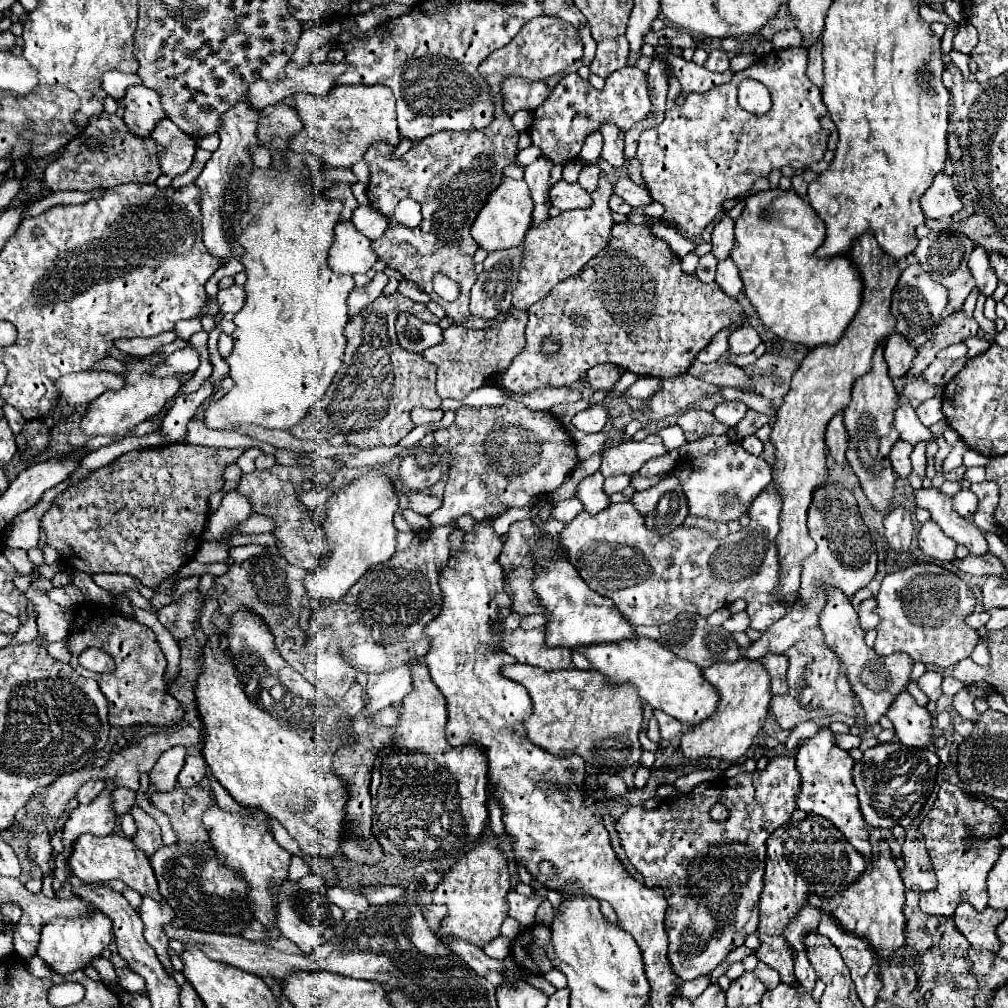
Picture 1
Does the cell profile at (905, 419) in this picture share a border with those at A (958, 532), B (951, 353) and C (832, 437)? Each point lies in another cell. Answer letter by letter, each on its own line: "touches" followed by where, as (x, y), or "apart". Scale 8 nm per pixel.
A: apart
B: apart
C: apart

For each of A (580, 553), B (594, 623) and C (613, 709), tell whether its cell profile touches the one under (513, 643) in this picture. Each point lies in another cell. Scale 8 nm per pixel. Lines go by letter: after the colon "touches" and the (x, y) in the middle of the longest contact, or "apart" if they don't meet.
A: apart
B: touches (552, 646)
C: touches (544, 669)

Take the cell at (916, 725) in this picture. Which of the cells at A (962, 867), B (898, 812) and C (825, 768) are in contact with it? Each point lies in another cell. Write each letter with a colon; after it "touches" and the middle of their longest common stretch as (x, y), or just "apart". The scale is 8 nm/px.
A: apart
B: touches (910, 746)
C: apart

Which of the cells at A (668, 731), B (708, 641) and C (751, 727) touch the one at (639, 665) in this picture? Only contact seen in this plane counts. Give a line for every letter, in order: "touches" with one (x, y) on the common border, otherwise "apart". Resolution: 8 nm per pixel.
A: touches (670, 715)
B: touches (679, 656)
C: touches (716, 703)

